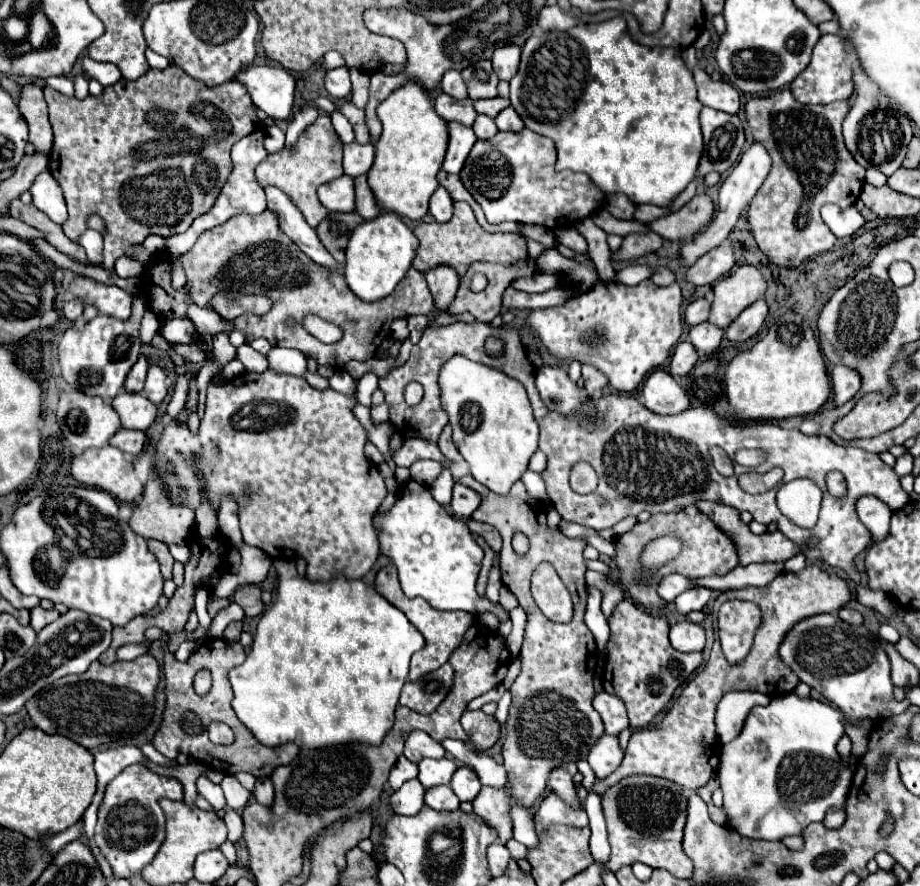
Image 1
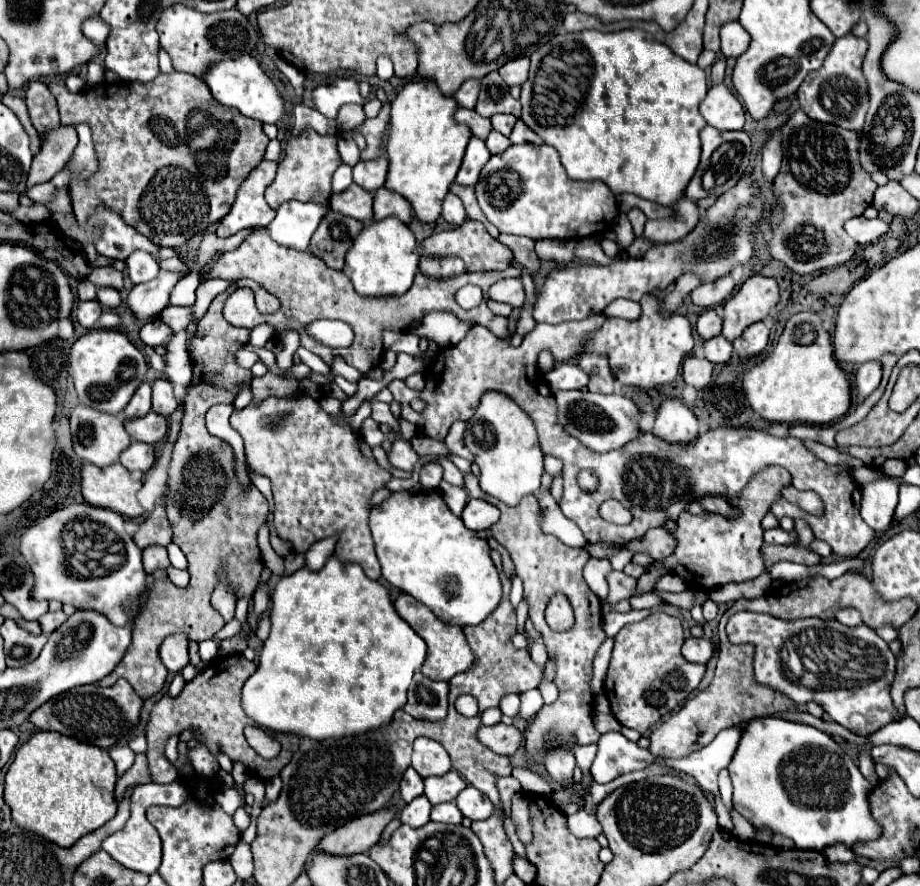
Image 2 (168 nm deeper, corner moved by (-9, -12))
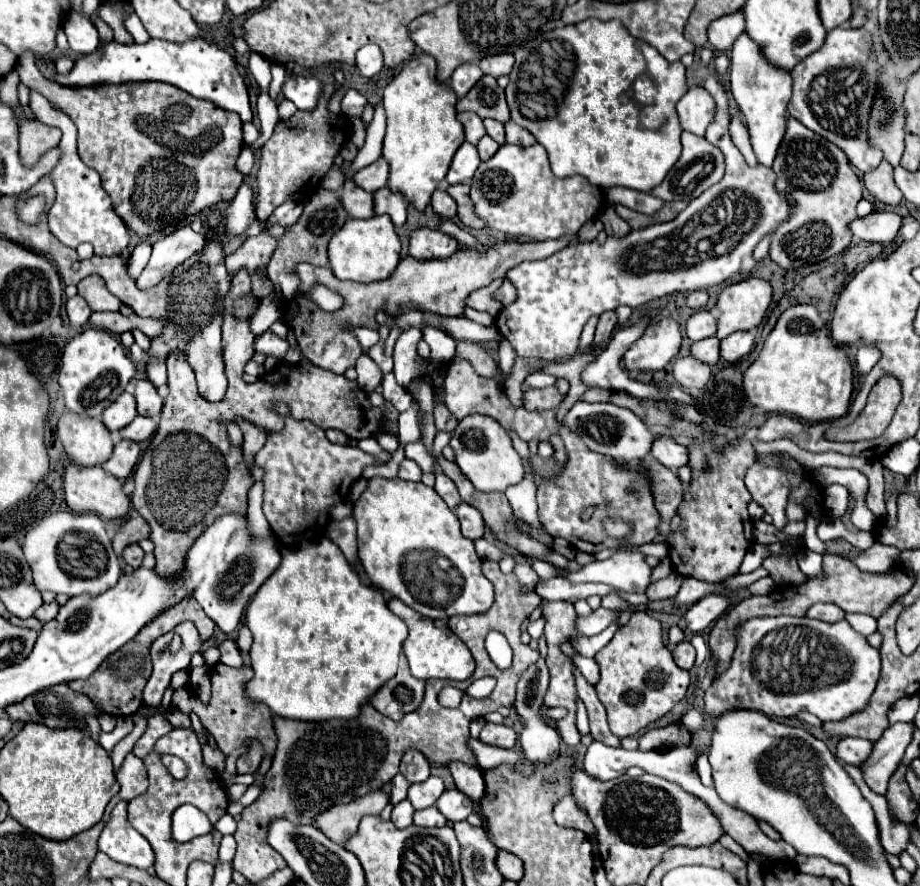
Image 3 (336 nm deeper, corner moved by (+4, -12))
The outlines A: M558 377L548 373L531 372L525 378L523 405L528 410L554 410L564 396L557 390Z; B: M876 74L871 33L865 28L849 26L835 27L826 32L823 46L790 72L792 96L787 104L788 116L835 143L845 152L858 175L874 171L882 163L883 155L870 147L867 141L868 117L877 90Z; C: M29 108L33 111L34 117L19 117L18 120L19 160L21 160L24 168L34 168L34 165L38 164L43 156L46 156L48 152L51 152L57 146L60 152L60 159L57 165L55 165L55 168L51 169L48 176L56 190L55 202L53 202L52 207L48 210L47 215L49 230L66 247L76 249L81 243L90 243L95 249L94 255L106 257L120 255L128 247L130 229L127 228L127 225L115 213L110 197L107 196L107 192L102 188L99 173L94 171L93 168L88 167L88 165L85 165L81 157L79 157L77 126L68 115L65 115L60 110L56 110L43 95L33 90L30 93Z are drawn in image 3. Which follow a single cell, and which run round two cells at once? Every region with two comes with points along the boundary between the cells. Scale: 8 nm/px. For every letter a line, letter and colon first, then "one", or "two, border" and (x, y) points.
A: two, border (555, 386), (540, 388), (525, 388)
B: one
C: two, border (34, 117), (55, 126), (60, 131), (61, 136), (58, 146)

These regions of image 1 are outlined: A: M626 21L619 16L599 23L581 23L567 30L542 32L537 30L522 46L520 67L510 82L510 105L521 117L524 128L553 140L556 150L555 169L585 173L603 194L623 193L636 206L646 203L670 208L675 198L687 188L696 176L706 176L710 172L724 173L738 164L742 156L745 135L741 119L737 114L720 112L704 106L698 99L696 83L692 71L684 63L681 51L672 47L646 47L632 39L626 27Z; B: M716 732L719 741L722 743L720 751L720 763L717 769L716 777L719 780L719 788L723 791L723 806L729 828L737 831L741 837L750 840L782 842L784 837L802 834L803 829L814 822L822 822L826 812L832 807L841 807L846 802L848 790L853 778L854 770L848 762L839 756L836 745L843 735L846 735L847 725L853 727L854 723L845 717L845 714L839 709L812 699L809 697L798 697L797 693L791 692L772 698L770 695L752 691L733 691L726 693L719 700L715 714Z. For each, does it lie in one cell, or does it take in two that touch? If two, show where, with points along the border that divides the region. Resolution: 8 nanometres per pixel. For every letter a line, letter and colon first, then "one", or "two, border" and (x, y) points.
A: two, border (704, 106), (699, 114), (703, 150), (698, 163), (697, 175)
B: two, border (772, 699), (762, 706), (756, 705), (747, 714), (740, 731), (730, 741), (722, 743)

